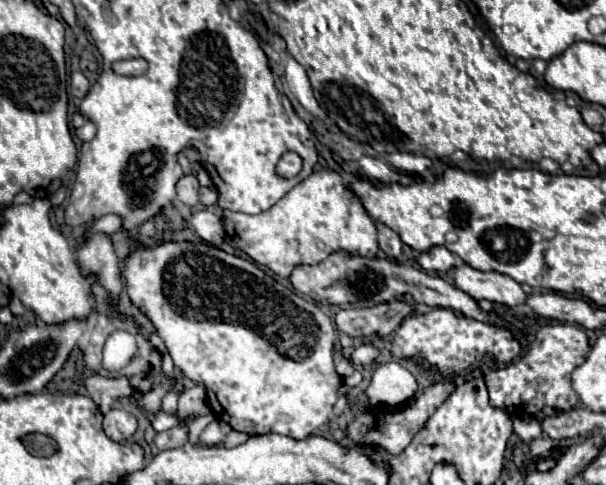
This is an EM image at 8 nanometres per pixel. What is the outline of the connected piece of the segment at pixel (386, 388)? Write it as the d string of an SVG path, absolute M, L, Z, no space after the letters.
M384 363L380 365L374 375L372 383L366 389L366 397L370 399L370 407L398 407L412 399L418 393L416 377L402 367L400 363Z

